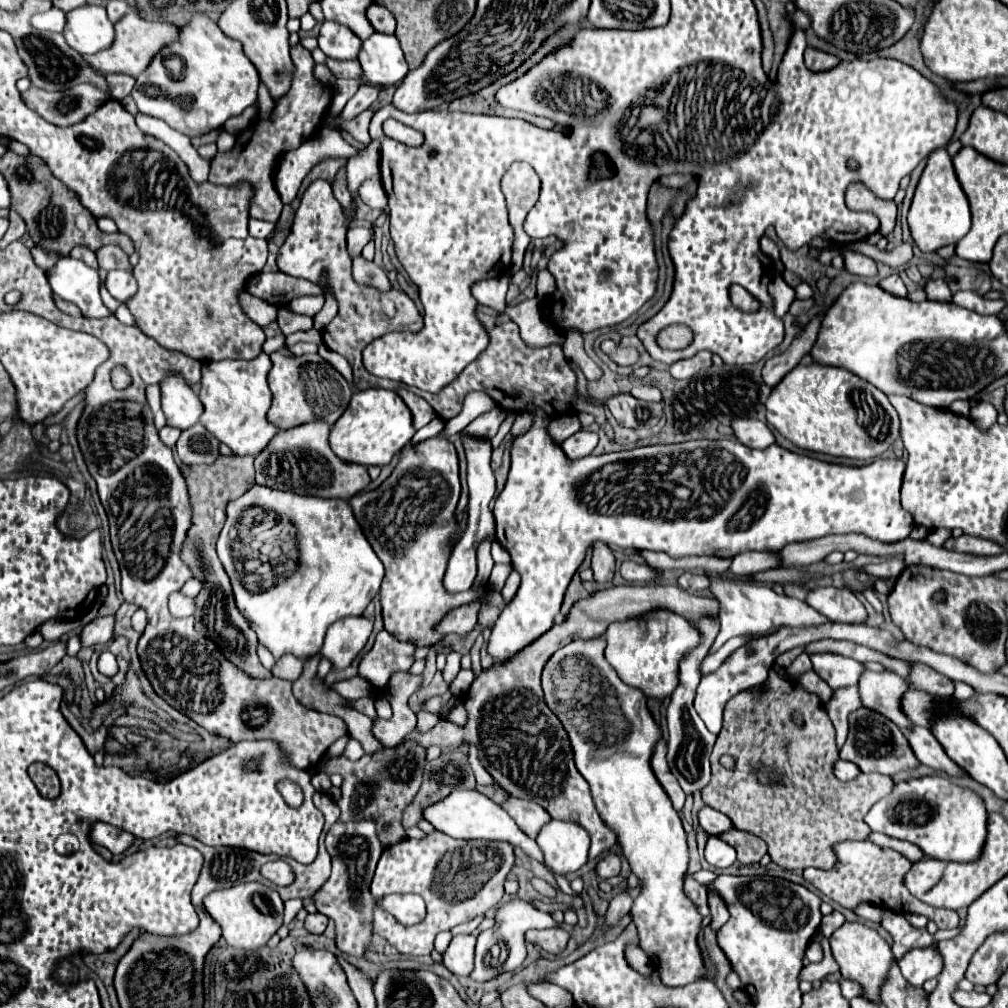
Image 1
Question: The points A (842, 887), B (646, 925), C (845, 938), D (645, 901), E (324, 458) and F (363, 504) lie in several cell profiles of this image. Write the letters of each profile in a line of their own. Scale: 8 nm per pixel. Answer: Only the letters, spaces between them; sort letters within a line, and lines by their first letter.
A
B D
C
E
F

